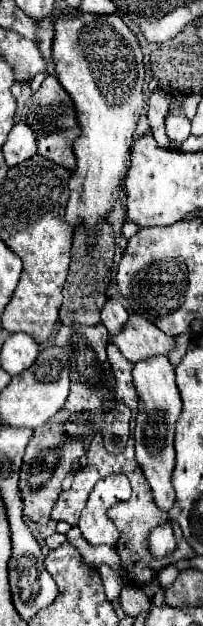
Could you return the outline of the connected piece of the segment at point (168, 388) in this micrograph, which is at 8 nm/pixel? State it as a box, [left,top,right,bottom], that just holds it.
[133,357,181,511]

